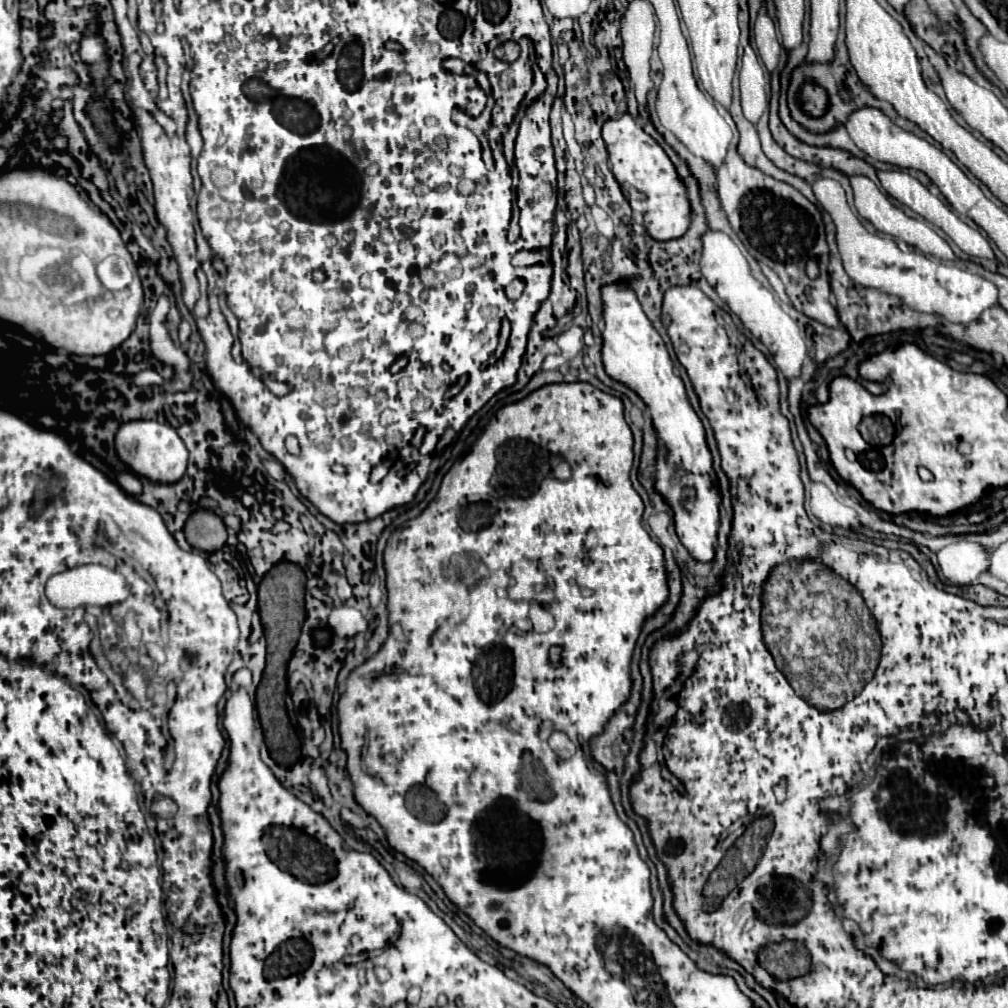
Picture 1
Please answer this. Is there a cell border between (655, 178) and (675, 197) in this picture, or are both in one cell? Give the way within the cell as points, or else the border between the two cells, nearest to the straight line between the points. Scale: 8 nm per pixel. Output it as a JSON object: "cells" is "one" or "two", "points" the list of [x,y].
{"cells":"one","points":[[666,191]]}

